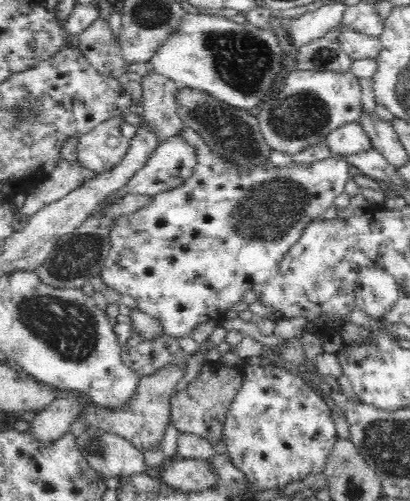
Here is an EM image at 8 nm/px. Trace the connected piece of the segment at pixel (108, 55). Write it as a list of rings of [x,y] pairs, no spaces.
[[[98,19],[84,30],[79,39],[79,49],[85,59],[88,59],[102,75],[118,79],[123,73],[128,72],[128,65],[122,60],[120,43],[112,38],[108,23]]]

